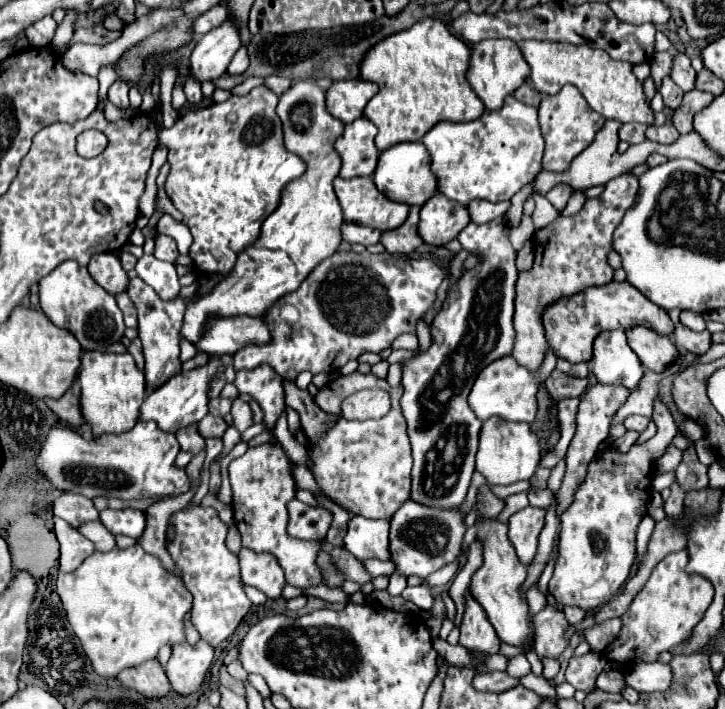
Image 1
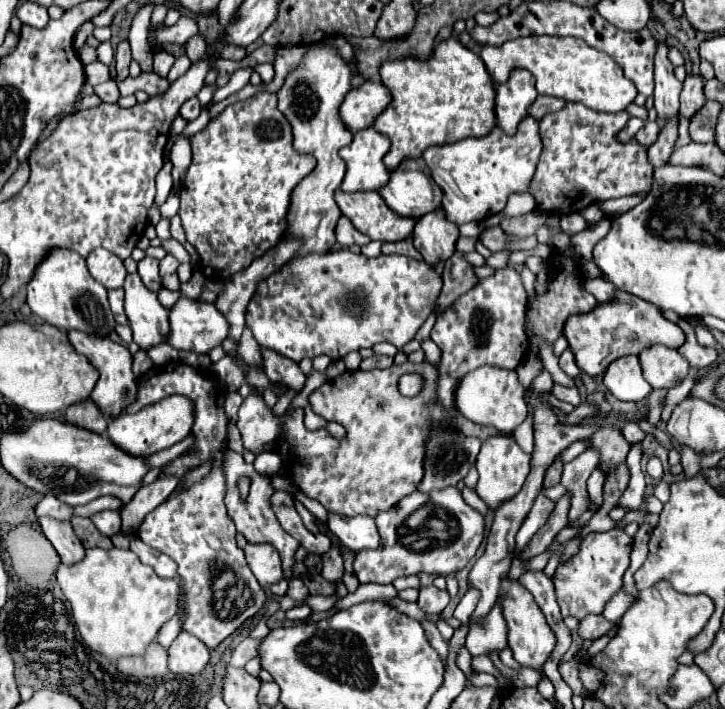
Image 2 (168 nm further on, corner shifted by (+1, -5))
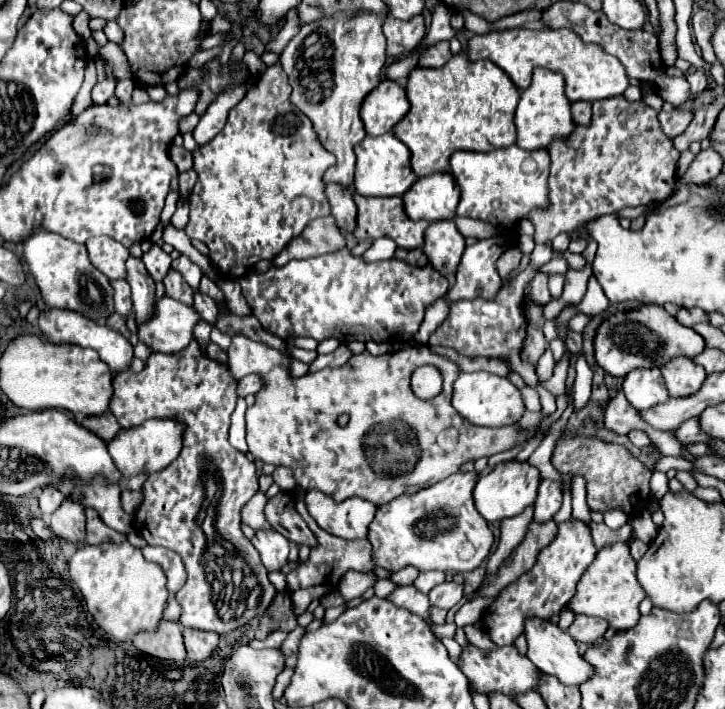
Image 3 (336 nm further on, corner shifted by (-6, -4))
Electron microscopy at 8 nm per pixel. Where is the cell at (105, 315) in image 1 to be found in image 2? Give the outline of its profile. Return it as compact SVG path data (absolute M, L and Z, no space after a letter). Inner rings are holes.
M54 249L54 253L38 265L38 275L34 275L34 281L28 285L28 305L42 321L62 331L82 331L96 337L108 337L116 329L106 287L90 277L86 261L70 249Z

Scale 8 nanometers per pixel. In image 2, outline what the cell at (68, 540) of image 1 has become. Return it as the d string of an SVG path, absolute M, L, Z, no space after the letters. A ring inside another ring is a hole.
M42 517L40 525L42 525L44 535L50 539L54 549L58 551L58 555L60 555L64 565L76 565L76 563L80 563L84 559L86 549L78 541L78 537L74 535L70 523L54 521L50 517Z

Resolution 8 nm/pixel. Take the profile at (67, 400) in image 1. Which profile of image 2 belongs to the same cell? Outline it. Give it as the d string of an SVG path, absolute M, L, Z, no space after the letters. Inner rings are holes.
M86 399L86 401L80 401L76 405L70 405L66 411L64 411L64 419L76 427L82 427L82 429L90 429L94 433L104 433L106 431L106 425L108 421L102 417L102 413L98 411L98 407Z

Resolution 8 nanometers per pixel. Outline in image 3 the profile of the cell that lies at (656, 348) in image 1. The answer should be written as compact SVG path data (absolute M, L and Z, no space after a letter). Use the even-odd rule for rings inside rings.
M689 358L673 360L665 366L661 366L661 372L663 372L671 398L693 396L695 392L699 392L699 388L703 386L703 382L707 378L705 368L693 364L693 360L689 360Z

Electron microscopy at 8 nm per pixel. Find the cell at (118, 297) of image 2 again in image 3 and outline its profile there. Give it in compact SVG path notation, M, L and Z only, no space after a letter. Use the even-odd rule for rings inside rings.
M113 280L111 282L115 294L113 294L113 302L115 302L115 312L125 316L131 310L131 292L129 292L129 284L125 280Z

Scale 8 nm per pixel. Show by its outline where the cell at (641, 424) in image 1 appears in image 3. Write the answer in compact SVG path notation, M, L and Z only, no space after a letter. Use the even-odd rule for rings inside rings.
M631 430L629 434L627 434L627 438L631 440L631 444L633 446L637 446L637 448L647 448L647 446L651 446L651 440L647 438L647 434L645 432L641 432L641 430Z

